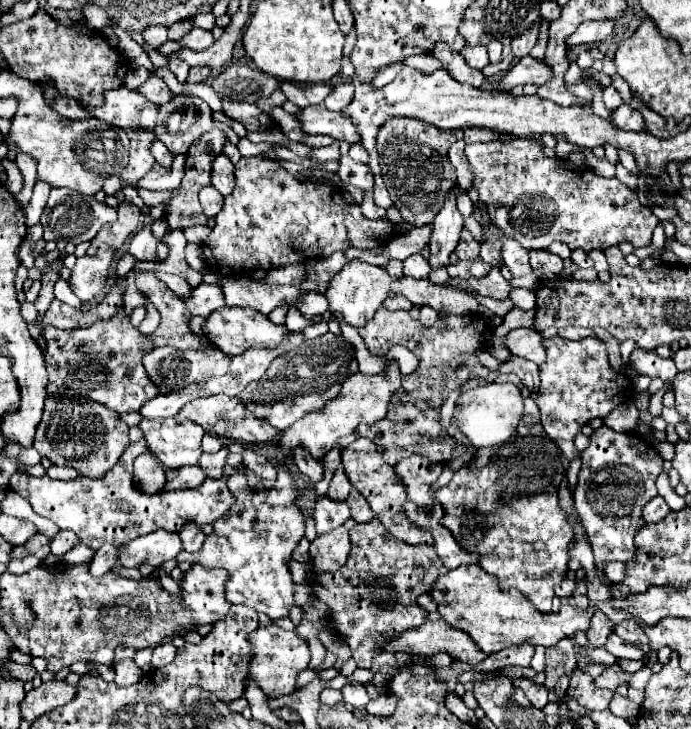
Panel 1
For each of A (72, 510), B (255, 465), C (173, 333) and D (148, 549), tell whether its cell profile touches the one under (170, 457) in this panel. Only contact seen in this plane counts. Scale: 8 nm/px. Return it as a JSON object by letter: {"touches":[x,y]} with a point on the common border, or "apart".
{"A":{"touches":[146,443]},"B":"apart","C":"apart","D":"apart"}

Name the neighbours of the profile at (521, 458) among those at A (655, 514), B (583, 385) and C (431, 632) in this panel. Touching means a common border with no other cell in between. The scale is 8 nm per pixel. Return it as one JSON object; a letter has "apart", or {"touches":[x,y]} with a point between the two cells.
{"A":"apart","B":{"touches":[556,444]},"C":"apart"}

